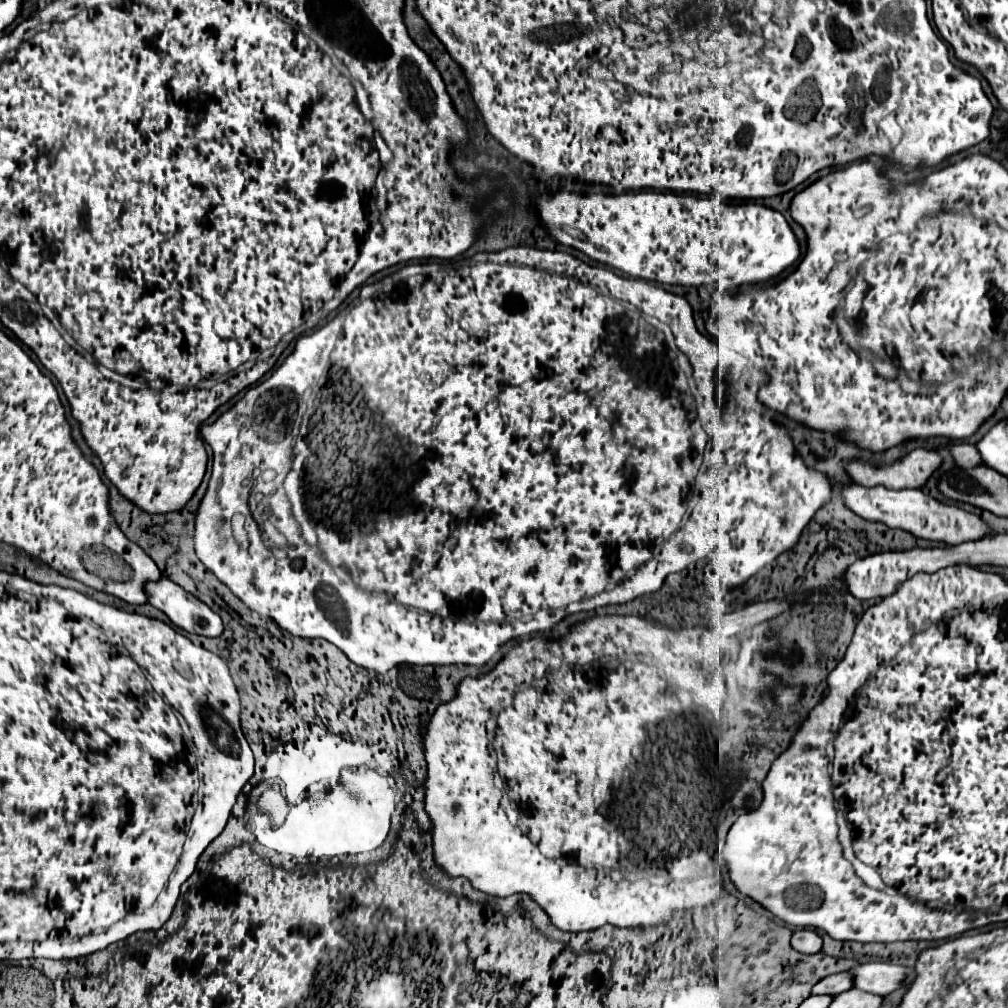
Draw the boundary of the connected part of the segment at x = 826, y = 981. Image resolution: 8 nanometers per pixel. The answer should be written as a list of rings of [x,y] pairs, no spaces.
[[[840,972],[840,974],[832,974],[832,976],[826,976],[820,982],[816,982],[812,986],[812,994],[830,994],[830,996],[834,996],[834,994],[838,994],[842,990],[848,990],[848,988],[852,988],[850,978],[846,976],[846,972]]]

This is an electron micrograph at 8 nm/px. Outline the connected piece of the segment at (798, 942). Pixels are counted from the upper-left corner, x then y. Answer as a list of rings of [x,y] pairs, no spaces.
[[[798,930],[792,934],[792,948],[804,954],[814,954],[822,950],[822,938],[814,930]]]

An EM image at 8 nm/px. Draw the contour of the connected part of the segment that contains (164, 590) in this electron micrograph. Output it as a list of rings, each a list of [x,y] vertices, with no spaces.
[[[168,576],[150,580],[144,588],[148,594],[148,604],[162,610],[174,626],[208,638],[216,638],[222,634],[224,628],[220,616],[196,596],[186,592],[182,586],[172,582]]]

